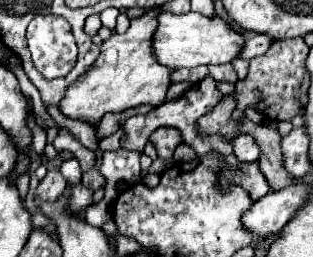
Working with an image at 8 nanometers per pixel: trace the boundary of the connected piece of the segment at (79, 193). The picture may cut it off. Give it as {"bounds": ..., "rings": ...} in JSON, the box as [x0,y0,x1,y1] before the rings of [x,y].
{"bounds":[70,185,92,217],"rings":[[[72,185],[72,197],[70,197],[70,211],[78,213],[78,217],[84,217],[84,209],[92,205],[92,189],[80,185]]]}

